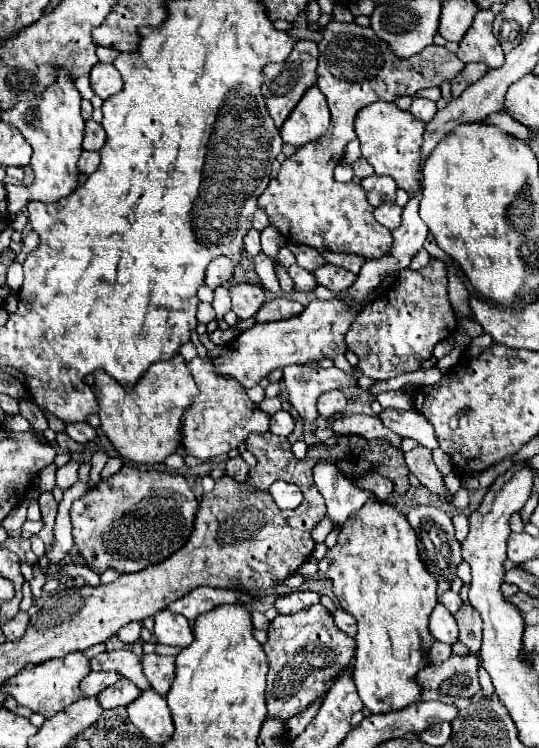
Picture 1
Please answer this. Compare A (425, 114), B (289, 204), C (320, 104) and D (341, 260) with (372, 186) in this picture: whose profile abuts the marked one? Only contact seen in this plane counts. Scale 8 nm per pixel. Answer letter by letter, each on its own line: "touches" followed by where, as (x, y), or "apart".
A: apart
B: touches (366, 195)
C: apart
D: apart

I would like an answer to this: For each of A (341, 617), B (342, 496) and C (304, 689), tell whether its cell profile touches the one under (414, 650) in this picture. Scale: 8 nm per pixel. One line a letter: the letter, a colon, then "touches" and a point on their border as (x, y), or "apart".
A: touches (353, 617)
B: touches (357, 511)
C: touches (354, 655)

